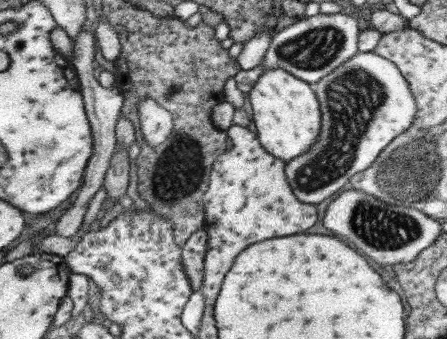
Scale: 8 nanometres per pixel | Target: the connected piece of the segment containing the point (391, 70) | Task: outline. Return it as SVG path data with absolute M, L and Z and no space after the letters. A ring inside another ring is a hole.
M375 51L360 52L356 54L356 59L349 60L320 82L312 85L319 96L323 112L322 133L312 150L287 162L288 181L296 197L304 203L317 204L326 201L328 197L336 195L354 175L372 167L374 161L380 157L380 153L412 127L418 113L418 103L412 95L412 89L396 63L378 55Z

